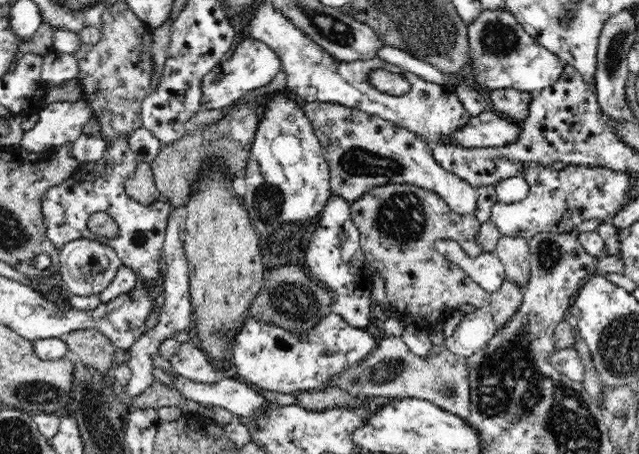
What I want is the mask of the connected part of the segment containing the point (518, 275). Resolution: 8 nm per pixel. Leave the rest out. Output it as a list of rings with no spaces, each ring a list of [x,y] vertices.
[[[500,235],[495,255],[504,266],[507,280],[524,289],[530,278],[530,249],[522,237]]]

